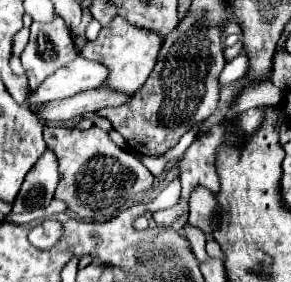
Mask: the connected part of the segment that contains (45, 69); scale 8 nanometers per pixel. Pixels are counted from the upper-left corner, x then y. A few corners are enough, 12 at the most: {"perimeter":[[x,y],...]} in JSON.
{"perimeter":[[61,16],[31,24],[21,54],[29,90],[75,58]]}

